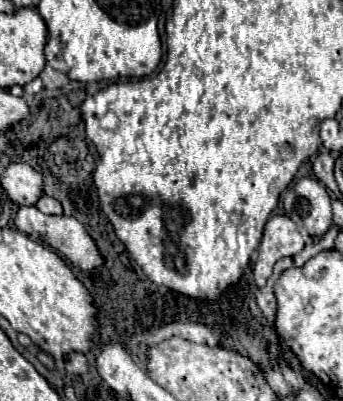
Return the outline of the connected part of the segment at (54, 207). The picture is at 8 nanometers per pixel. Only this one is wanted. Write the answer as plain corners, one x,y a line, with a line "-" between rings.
42,195
34,207
46,215
60,215
62,213
62,205
54,197
48,197
48,195

